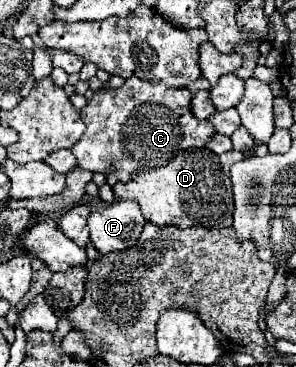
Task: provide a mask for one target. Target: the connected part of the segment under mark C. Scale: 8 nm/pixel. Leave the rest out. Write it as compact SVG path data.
M129 77L119 89L105 89L95 93L81 109L81 119L87 129L71 149L77 157L79 167L103 173L107 177L107 183L113 187L119 181L129 181L141 169L155 169L167 165L167 161L171 161L173 157L177 157L177 153L185 149L207 147L207 143L215 137L215 129L213 125L209 125L209 121L199 121L197 117L193 117L193 111L189 109L191 97L193 95L189 89L169 89L163 83L153 85L137 77Z

